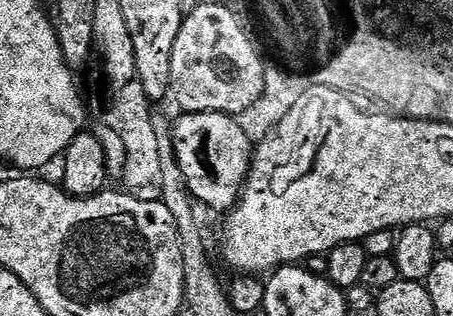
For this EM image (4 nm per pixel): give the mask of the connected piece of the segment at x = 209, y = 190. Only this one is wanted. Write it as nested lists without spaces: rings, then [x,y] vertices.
[[[191,112],[172,125],[172,142],[179,167],[187,177],[187,191],[196,203],[204,202],[211,210],[227,212],[238,202],[241,187],[251,171],[253,139],[245,132],[242,123],[234,116],[219,112]]]

